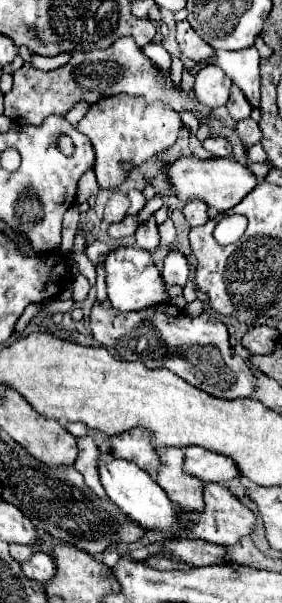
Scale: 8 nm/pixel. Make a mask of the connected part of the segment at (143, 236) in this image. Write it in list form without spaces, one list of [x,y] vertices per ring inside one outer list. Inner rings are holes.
[[[149,218],[145,224],[139,224],[135,232],[135,244],[137,248],[143,248],[147,252],[153,252],[159,246],[159,232],[157,232],[155,218]]]

